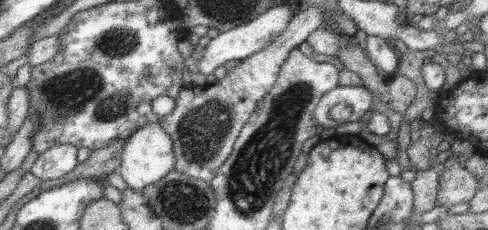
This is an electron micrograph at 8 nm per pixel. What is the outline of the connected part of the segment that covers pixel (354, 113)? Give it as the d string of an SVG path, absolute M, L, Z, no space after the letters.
M340 86L328 90L314 108L313 116L319 128L336 127L339 123L329 117L329 110L335 104L351 106L351 113L344 123L359 121L363 113L371 106L373 95L363 86Z

